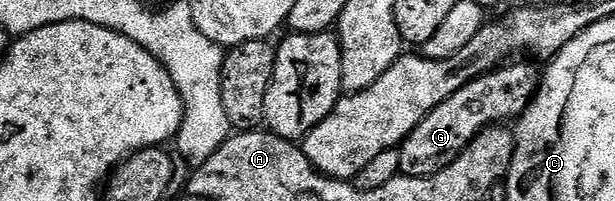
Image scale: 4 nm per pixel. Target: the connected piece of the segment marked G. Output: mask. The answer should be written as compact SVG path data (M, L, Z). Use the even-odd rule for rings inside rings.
M508 62L476 77L462 90L450 94L404 139L400 145L400 170L405 176L432 176L438 170L450 166L462 150L483 128L503 125L515 121L527 110L528 103L540 87L541 73L532 64Z

